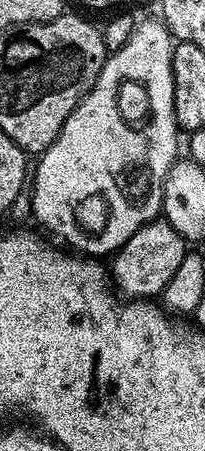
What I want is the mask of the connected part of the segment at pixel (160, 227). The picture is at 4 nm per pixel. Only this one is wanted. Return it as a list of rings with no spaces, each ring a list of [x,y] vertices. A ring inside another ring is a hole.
[[[168,222],[148,223],[138,233],[134,233],[134,237],[130,237],[124,247],[115,252],[111,260],[112,271],[116,274],[117,285],[126,294],[133,295],[133,300],[144,301],[149,297],[156,297],[152,295],[167,288],[170,277],[174,277],[178,265],[182,265],[185,254],[186,241]]]

